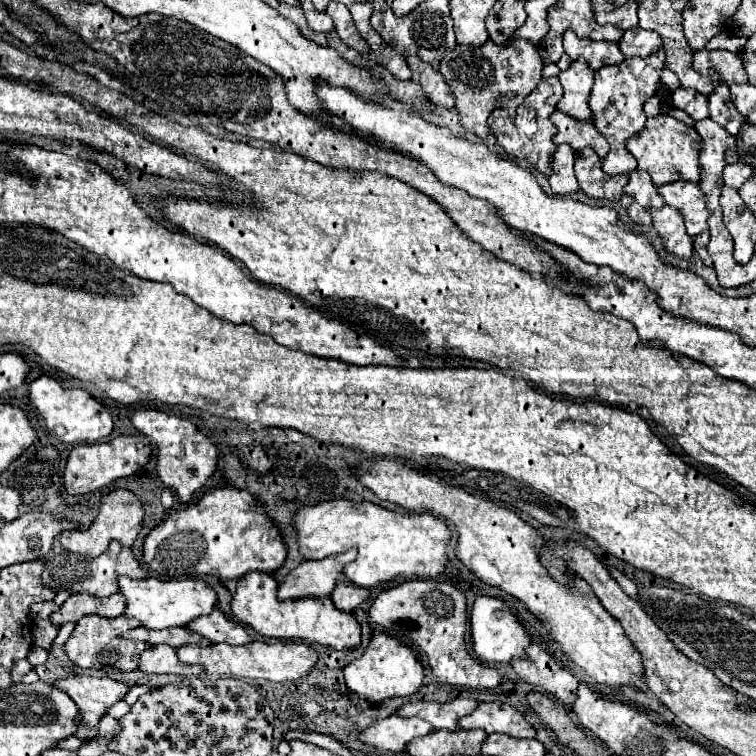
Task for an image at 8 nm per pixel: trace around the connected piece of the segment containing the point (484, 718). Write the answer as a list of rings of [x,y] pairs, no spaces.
[[[479,703],[479,707],[459,721],[463,729],[485,729],[487,733],[505,733],[511,737],[535,737],[533,725],[507,703]]]

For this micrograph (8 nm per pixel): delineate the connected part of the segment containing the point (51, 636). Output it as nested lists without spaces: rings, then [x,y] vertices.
[[[43,619],[43,621],[37,621],[31,629],[31,637],[33,637],[33,643],[43,647],[43,649],[51,649],[53,647],[53,641],[59,633],[59,625],[53,625],[51,619]]]

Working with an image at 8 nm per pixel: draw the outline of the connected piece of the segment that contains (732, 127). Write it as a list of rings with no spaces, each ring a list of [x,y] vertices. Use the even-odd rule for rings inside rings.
[[[715,83],[713,93],[709,95],[709,115],[715,123],[723,125],[733,137],[739,135],[739,129],[745,125],[745,117],[733,107],[729,99],[729,87]]]

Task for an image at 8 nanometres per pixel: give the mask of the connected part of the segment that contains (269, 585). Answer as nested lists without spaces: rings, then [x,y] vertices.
[[[261,571],[247,573],[237,583],[237,591],[231,601],[233,615],[241,623],[253,627],[259,635],[265,637],[297,639],[297,641],[327,645],[333,649],[351,649],[361,643],[361,627],[355,615],[337,609],[331,597],[325,597],[325,601],[321,597],[311,597],[301,601],[277,601],[277,587],[279,581],[269,573]]]

